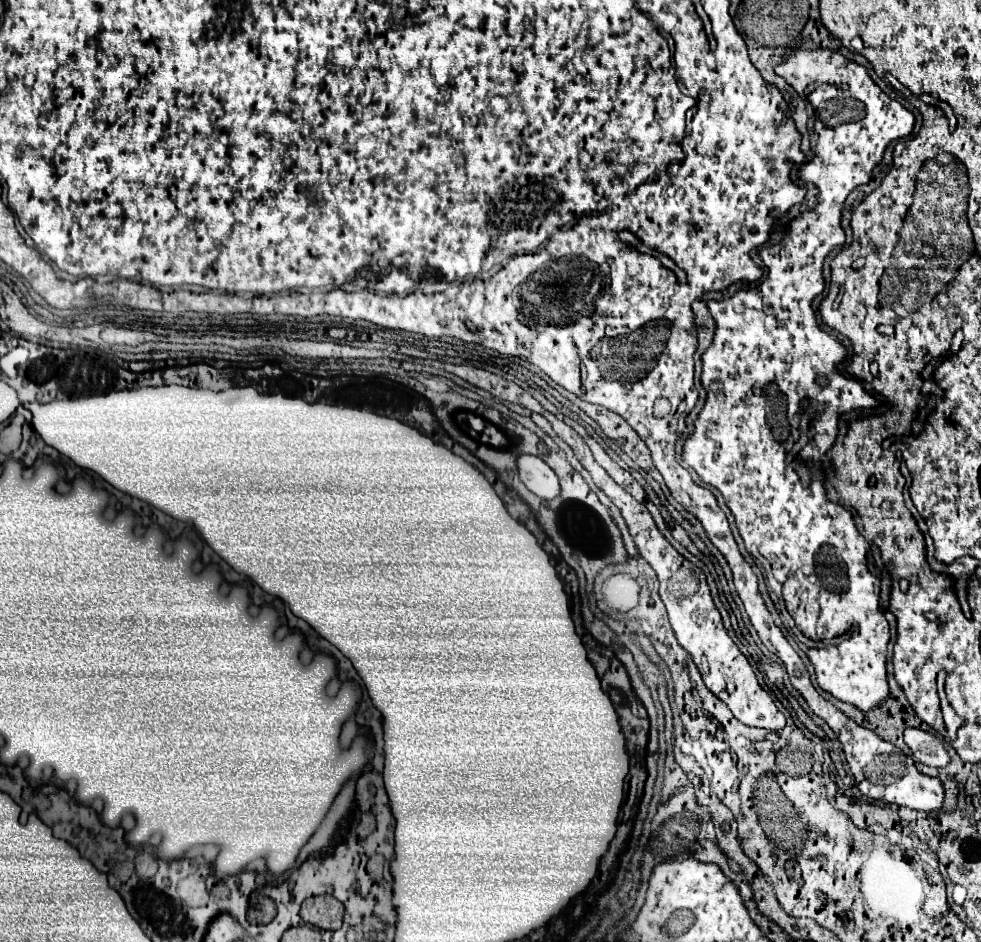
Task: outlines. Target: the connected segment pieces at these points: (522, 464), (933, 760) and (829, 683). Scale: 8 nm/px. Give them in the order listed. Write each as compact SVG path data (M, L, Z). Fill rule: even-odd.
M520 456L518 458L520 478L530 492L544 500L554 500L560 496L560 480L548 464L536 456Z
M906 728L904 730L904 742L910 746L916 760L920 760L926 766L942 768L950 760L942 740L930 732L920 730L920 728Z
M864 628L852 632L852 636L834 648L806 648L806 654L816 670L818 686L830 692L834 698L854 704L856 708L868 712L888 696L886 682L886 648L872 646L880 642L866 642ZM868 644L868 646L866 646Z

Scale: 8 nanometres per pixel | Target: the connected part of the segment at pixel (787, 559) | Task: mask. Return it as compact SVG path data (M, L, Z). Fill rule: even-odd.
M816 48L816 50L796 50L786 62L782 62L780 66L776 66L776 74L782 76L798 94L800 98L806 102L806 108L808 108L808 132L810 132L810 140L812 140L812 152L814 152L814 158L804 164L800 168L800 176L802 180L808 180L808 182L814 182L818 186L818 206L810 212L804 212L800 214L796 220L790 222L790 234L788 238L782 242L782 244L776 244L772 248L762 248L760 250L760 256L768 268L768 278L762 280L760 284L752 289L740 290L731 298L726 300L720 300L720 302L714 302L710 300L708 302L708 308L710 308L710 314L714 316L716 320L716 334L714 334L714 342L712 346L702 354L702 364L704 364L704 370L702 370L702 384L708 392L708 398L706 398L706 406L702 408L698 420L694 422L696 430L692 434L692 438L686 440L684 444L684 462L696 470L696 474L710 486L718 488L728 504L728 508L732 510L734 518L736 518L736 526L740 530L740 536L746 544L746 548L756 546L758 552L770 562L772 566L772 572L774 572L774 578L778 582L782 582L784 590L784 600L786 600L786 608L790 612L790 616L796 620L796 626L800 628L802 634L814 638L814 640L822 640L822 638L834 638L838 634L844 634L846 630L850 630L854 626L854 622L858 622L860 626L862 624L868 624L870 616L880 612L878 608L878 596L880 596L880 580L874 580L874 576L868 572L866 568L866 540L856 532L856 526L854 526L854 520L852 520L852 514L848 510L844 510L842 506L830 502L826 498L826 492L824 492L824 486L822 486L822 480L816 480L816 478L808 478L802 470L800 470L800 454L798 456L792 456L788 458L788 452L792 450L796 438L798 438L798 412L802 408L802 404L808 404L808 402L818 402L818 400L834 400L832 404L832 410L840 410L840 412L848 412L848 410L854 410L854 408L870 408L870 406L876 406L878 402L864 390L864 387L855 378L847 377L840 372L840 362L844 360L846 356L846 350L844 346L832 338L830 334L822 332L816 324L816 318L814 318L814 310L812 310L812 298L816 294L820 294L824 290L824 276L822 276L822 264L824 264L824 258L838 246L844 246L846 242L846 234L844 234L844 228L840 224L840 216L842 216L842 204L844 200L848 198L848 194L862 186L862 184L868 184L870 182L870 174L874 170L874 166L880 164L882 156L884 156L884 150L886 146L892 142L892 140L898 140L898 138L906 138L912 134L914 130L914 114L908 112L900 102L894 102L890 96L886 96L878 84L868 76L866 68L844 58L842 54L838 52L832 52L828 48ZM820 378L826 378L826 384L818 382Z

